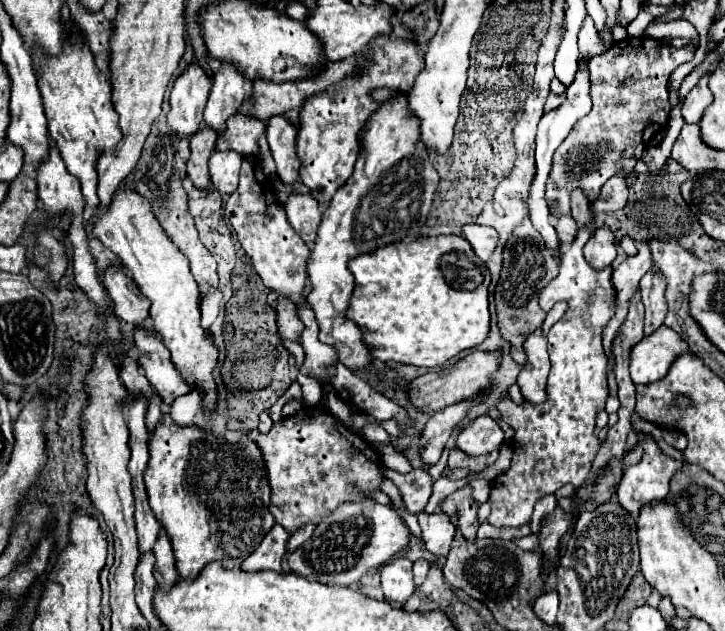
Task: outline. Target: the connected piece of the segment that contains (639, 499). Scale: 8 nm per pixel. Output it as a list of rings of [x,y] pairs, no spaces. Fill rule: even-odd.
[[[640,438],[636,442],[636,446],[642,448],[642,458],[622,472],[622,480],[620,480],[618,488],[616,488],[618,504],[622,508],[626,508],[630,514],[638,514],[640,506],[644,506],[648,502],[662,502],[668,496],[668,484],[670,484],[672,474],[676,470],[680,470],[680,466],[682,466],[682,462],[662,454],[652,438]]]

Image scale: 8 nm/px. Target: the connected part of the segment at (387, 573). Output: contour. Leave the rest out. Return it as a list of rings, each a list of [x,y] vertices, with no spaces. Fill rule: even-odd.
[[[408,558],[392,560],[382,568],[380,576],[382,576],[384,598],[398,606],[402,606],[416,590],[412,582],[412,562]]]

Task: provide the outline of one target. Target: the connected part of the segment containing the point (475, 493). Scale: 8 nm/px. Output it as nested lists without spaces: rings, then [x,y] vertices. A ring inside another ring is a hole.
[[[478,476],[478,478],[468,480],[468,486],[472,488],[472,498],[474,498],[474,502],[478,506],[488,500],[488,494],[490,494],[490,482],[488,480],[484,480],[484,478]]]

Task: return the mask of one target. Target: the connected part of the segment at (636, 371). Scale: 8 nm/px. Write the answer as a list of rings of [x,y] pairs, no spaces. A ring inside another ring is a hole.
[[[660,326],[650,336],[644,336],[630,350],[630,378],[632,378],[632,382],[634,384],[648,384],[652,380],[664,378],[664,374],[668,372],[668,366],[672,364],[672,358],[676,358],[676,354],[680,354],[680,352],[690,352],[688,344],[680,342],[680,336],[674,330],[668,330],[666,326]]]

